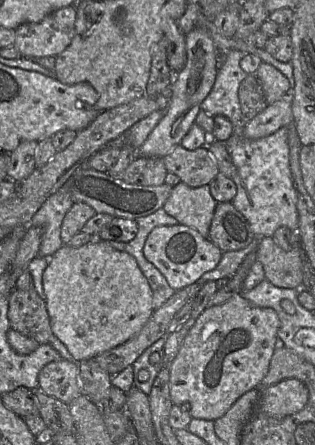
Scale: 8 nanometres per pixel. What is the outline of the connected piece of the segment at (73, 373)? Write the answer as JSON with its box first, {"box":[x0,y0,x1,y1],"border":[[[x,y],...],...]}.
{"box":[38,359,83,405],"border":[[[60,359],[48,363],[40,370],[38,381],[41,391],[67,405],[83,394],[79,365],[74,360]]]}

